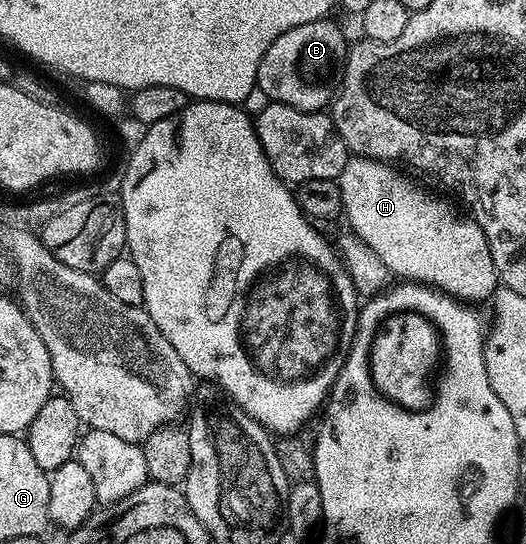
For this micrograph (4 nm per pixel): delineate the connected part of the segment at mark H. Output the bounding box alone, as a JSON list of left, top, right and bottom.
[338,156,498,302]

